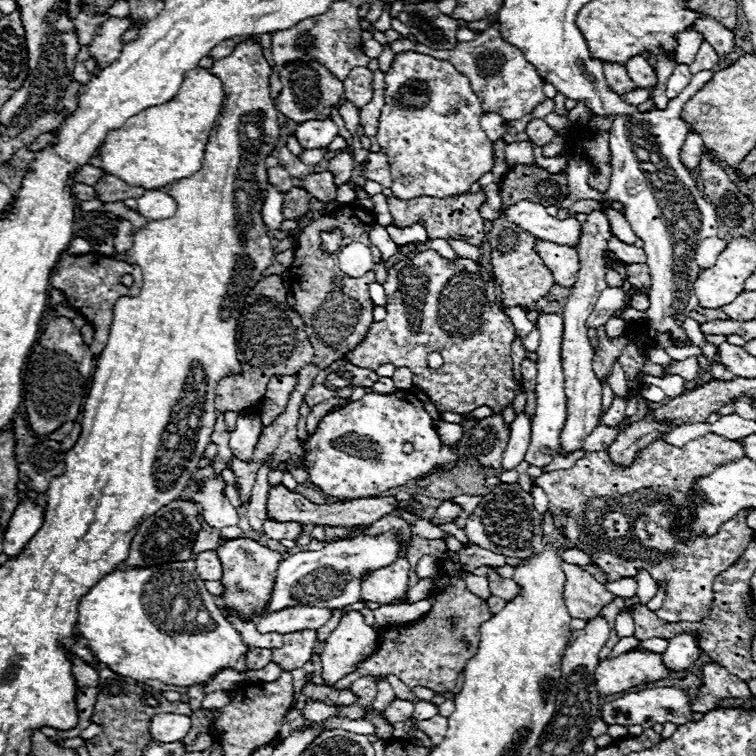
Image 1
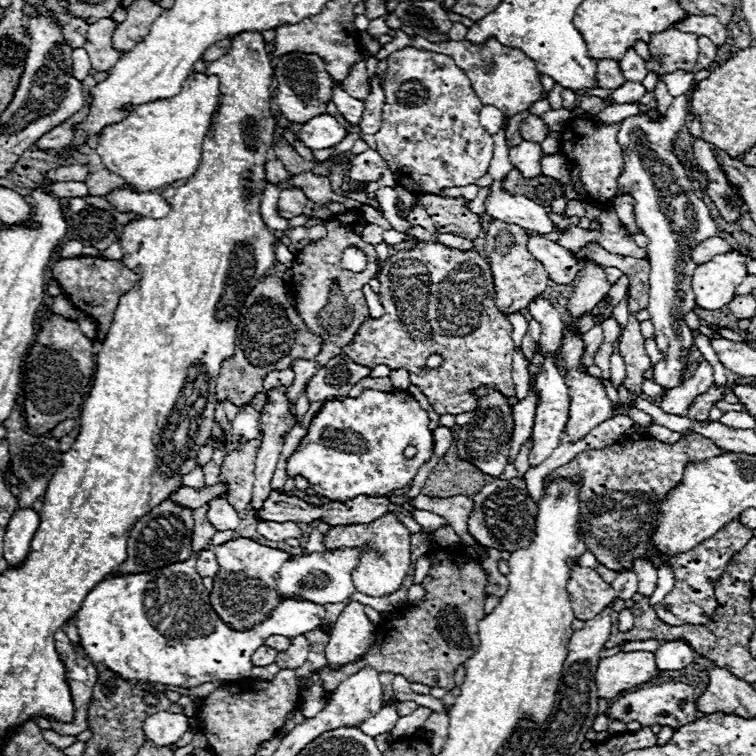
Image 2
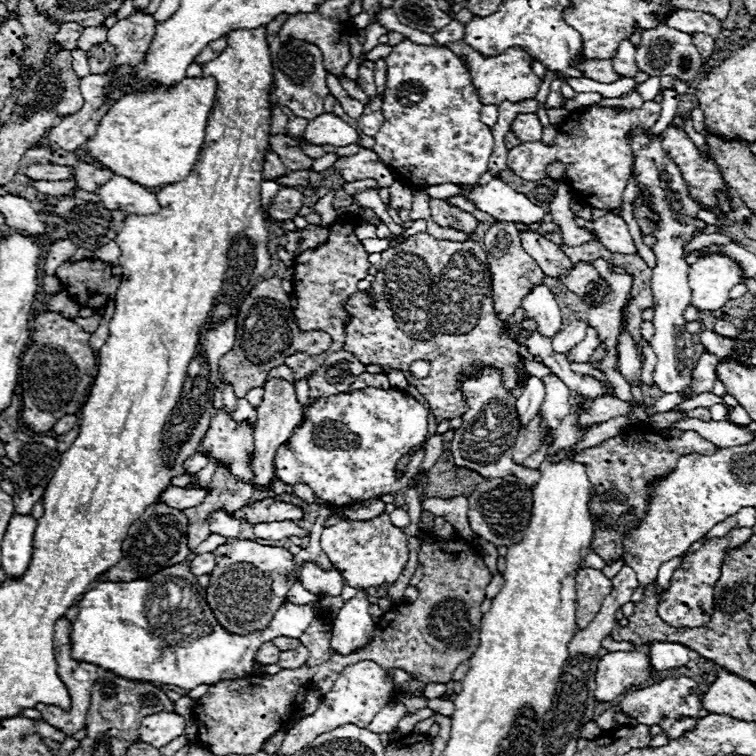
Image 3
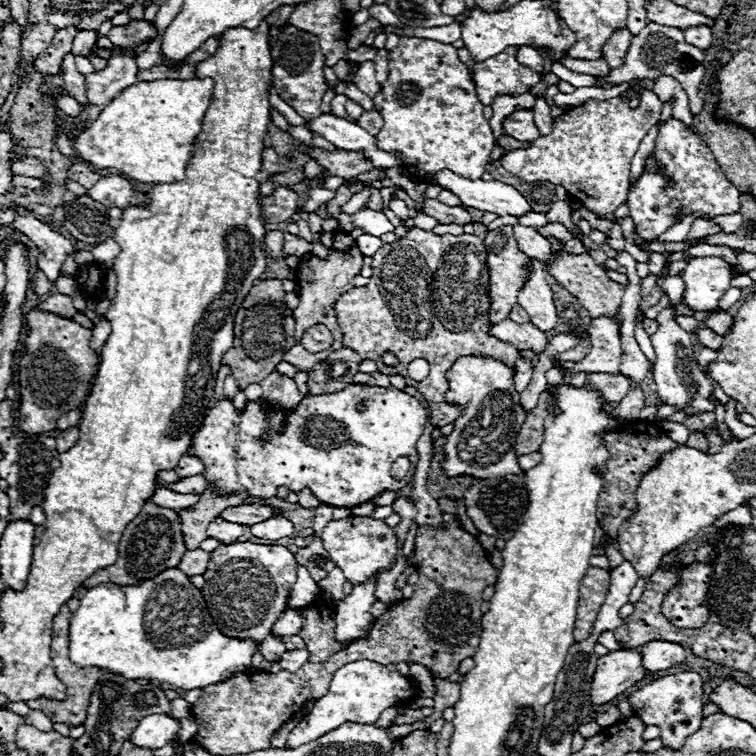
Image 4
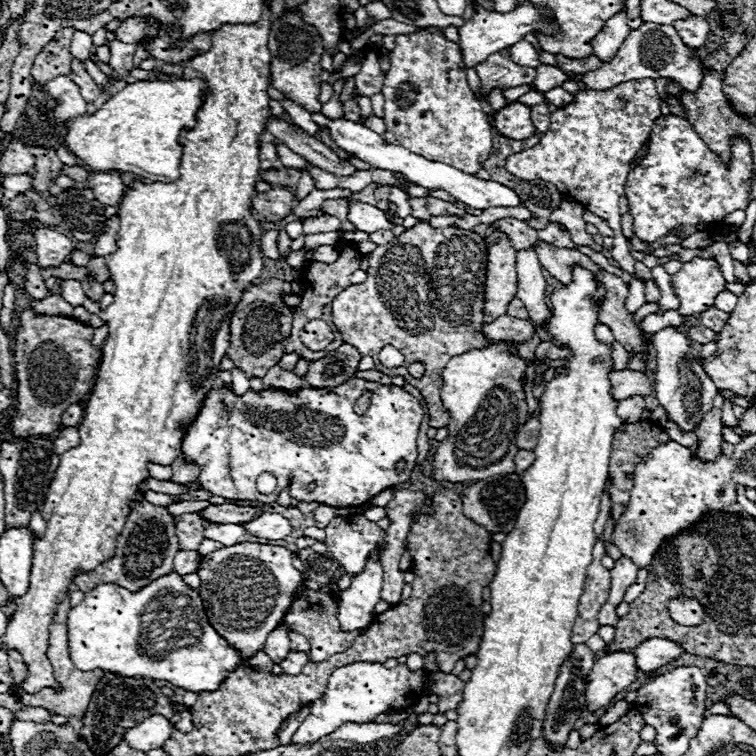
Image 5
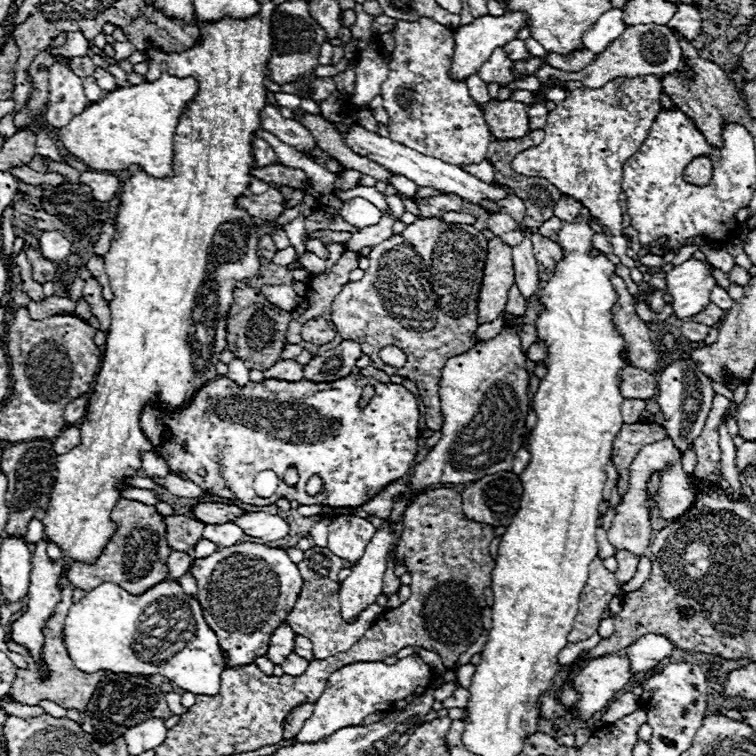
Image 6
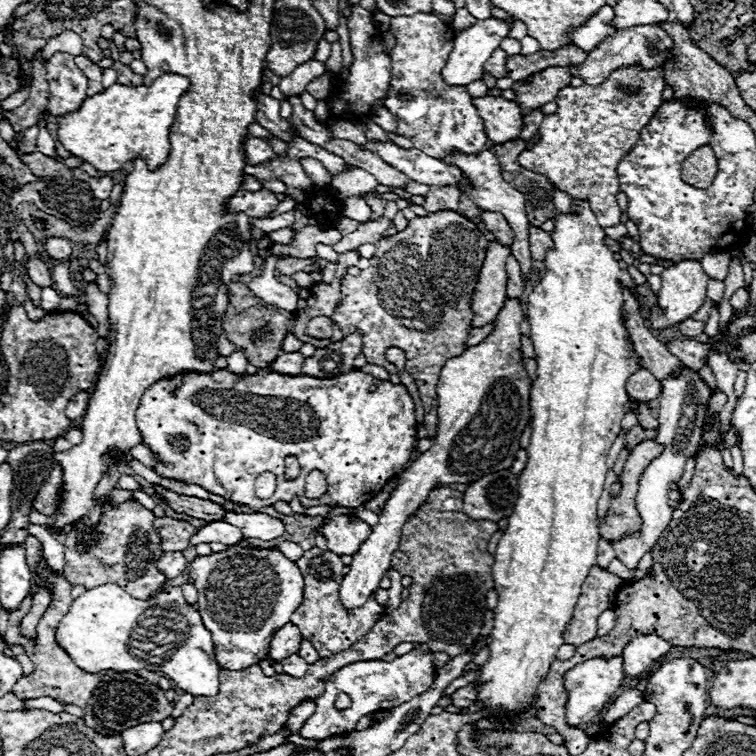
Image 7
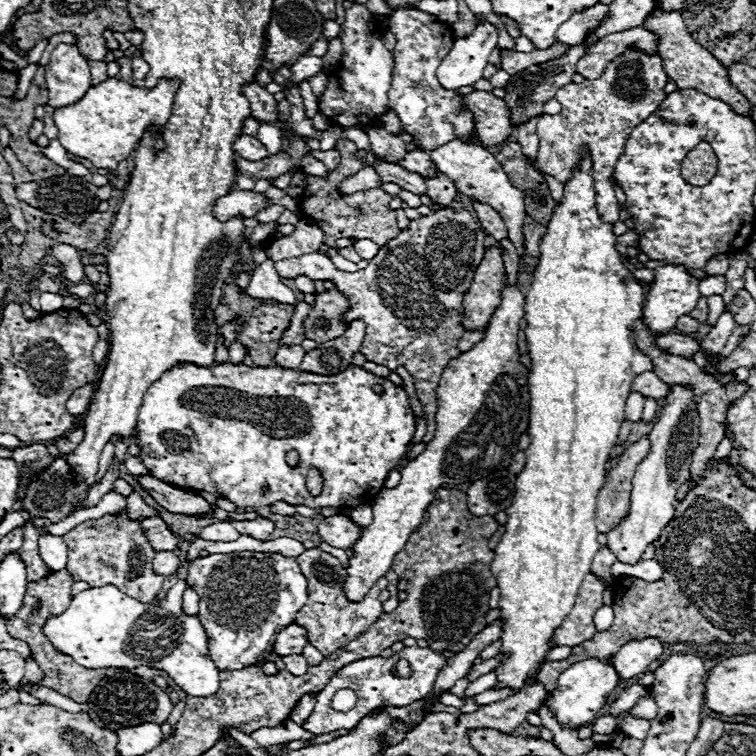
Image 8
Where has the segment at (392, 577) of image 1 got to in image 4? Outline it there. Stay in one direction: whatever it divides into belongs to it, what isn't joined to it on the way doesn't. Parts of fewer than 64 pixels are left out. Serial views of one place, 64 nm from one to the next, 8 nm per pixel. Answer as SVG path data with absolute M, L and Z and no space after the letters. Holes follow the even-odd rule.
M348 516L342 520L332 520L324 532L322 532L322 544L330 558L334 560L336 568L344 572L344 578L356 586L362 584L364 580L376 578L382 570L390 570L396 564L396 554L398 554L398 536L394 534L394 528L386 526L384 520L374 520L374 518L358 518L358 516Z

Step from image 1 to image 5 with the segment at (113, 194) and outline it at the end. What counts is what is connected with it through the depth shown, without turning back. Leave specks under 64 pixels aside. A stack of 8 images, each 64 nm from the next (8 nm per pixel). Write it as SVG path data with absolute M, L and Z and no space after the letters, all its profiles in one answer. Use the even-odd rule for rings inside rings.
M64 166L64 174L70 176L72 180L76 180L76 182L86 182L88 176L90 176L90 172L82 166Z

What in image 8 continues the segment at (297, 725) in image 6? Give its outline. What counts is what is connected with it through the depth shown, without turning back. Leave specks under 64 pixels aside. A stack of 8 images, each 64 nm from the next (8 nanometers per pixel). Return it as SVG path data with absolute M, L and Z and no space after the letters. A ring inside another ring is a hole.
M302 696L300 698L300 702L296 704L296 708L292 710L292 714L290 714L290 720L294 722L294 724L298 724L298 726L302 726L304 722L306 722L306 718L312 714L312 710L314 710L314 698L316 696Z

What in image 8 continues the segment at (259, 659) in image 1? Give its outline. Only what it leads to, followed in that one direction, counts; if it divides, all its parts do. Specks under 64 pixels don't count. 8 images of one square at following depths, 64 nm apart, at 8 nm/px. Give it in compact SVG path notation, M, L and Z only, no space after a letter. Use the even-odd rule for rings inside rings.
M290 624L288 628L282 628L278 634L276 634L276 640L274 640L274 652L278 656L290 656L290 654L302 654L302 648L308 644L308 638L306 638L306 630L296 626L296 624Z

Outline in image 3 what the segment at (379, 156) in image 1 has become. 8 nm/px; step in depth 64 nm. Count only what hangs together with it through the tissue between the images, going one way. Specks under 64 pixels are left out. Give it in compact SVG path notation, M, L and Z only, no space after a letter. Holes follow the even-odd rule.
M362 148L354 156L340 156L334 162L334 168L342 174L342 178L346 182L372 178L382 188L384 188L384 184L388 184L388 186L394 184L394 176L392 176L390 168L384 162L380 162L378 154L374 150L370 150L370 148Z

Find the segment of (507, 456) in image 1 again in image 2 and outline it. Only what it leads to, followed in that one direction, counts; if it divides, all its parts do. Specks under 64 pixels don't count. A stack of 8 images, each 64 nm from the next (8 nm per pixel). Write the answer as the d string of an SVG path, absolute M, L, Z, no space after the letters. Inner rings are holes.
M532 388L528 392L528 396L518 402L514 406L514 442L510 442L510 456L508 456L508 462L514 462L516 456L520 454L520 448L524 446L524 442L530 438L532 434L532 426L534 426L534 416L536 416L536 404L538 404L538 396L536 396L536 390Z

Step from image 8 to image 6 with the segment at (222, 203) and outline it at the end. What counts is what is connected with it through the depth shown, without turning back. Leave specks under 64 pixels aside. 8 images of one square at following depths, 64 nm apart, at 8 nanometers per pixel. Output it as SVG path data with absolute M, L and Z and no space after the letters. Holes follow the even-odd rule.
M268 188L264 194L250 194L250 196L242 196L238 200L238 206L244 208L250 216L256 216L264 222L272 222L276 220L286 208L284 208L284 194L276 188Z

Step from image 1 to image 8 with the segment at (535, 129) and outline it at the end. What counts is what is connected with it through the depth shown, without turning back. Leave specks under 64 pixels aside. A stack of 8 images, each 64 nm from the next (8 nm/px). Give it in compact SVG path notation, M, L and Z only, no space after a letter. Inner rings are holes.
M476 90L464 96L464 102L476 112L476 130L482 146L496 146L510 138L514 126L510 122L510 108L502 98Z

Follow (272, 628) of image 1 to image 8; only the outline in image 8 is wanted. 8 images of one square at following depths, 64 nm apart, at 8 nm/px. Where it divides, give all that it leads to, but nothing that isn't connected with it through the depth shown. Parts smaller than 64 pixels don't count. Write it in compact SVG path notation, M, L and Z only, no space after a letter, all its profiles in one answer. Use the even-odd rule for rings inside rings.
M180 580L156 602L142 604L116 586L88 588L72 598L62 616L50 618L44 632L56 650L68 654L84 668L134 670L148 666L164 670L188 696L212 696L220 686L220 670L210 660L208 634L198 616L182 612L184 590L186 582Z

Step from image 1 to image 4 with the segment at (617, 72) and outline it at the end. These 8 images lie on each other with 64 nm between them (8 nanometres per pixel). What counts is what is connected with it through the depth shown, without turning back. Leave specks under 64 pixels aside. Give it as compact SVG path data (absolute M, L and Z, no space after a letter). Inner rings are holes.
M566 58L562 60L564 66L572 72L578 72L578 74L590 74L590 76L608 76L610 72L610 66L604 58L600 60L576 60L576 58Z

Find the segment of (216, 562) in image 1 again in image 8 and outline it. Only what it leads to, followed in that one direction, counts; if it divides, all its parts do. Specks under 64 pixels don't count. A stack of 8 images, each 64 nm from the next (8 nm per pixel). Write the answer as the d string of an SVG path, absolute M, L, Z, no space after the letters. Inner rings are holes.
M156 552L154 560L152 560L154 572L162 574L162 576L172 576L180 570L182 566L182 558L176 552Z

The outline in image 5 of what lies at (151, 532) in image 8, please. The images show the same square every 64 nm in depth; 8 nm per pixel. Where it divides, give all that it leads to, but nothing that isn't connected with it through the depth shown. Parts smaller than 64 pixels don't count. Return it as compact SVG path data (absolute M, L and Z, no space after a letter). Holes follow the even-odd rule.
M198 512L176 516L176 536L180 540L182 550L198 550L204 540L204 528L210 524Z

